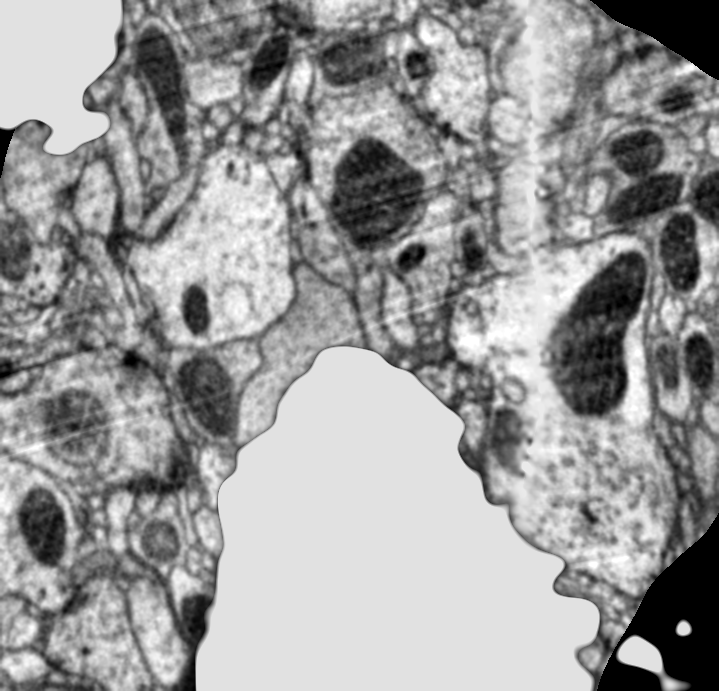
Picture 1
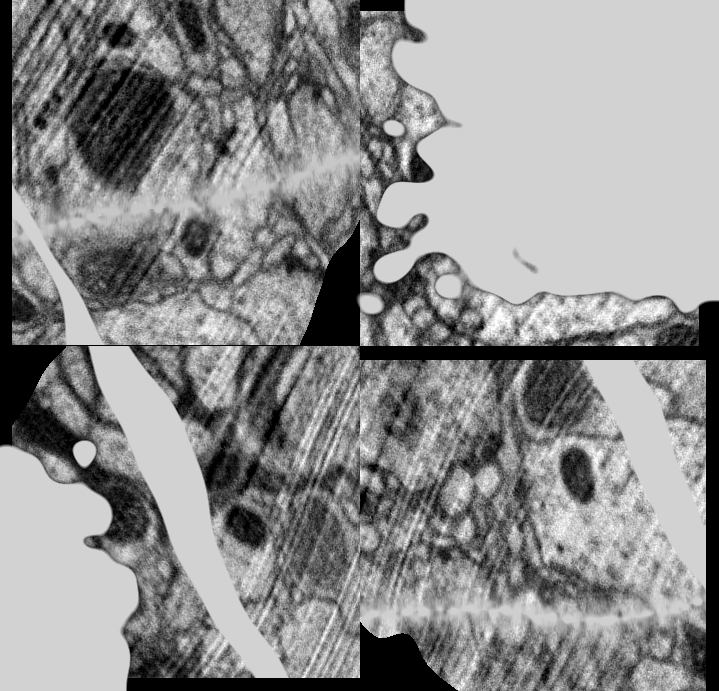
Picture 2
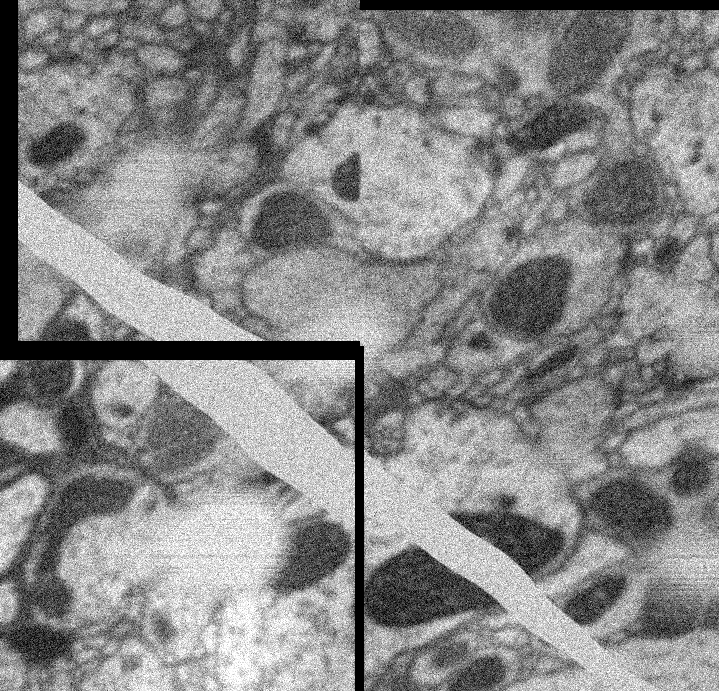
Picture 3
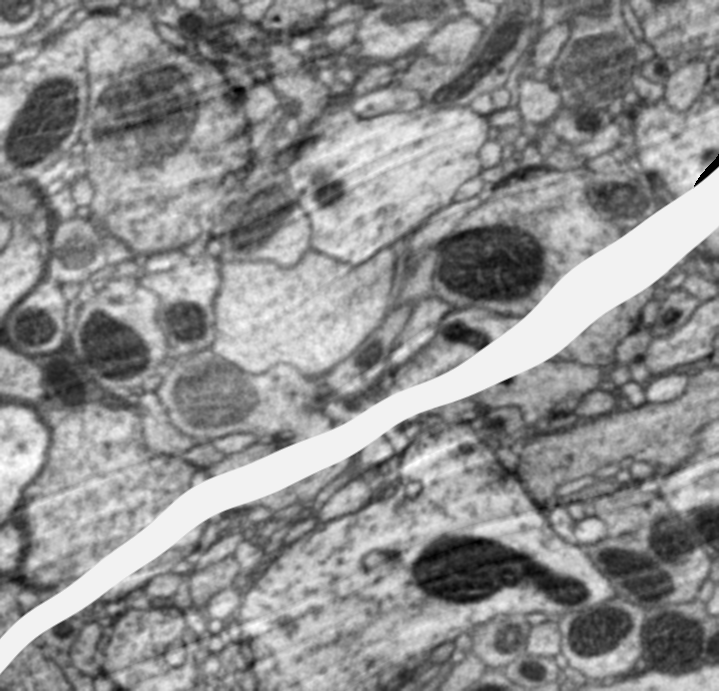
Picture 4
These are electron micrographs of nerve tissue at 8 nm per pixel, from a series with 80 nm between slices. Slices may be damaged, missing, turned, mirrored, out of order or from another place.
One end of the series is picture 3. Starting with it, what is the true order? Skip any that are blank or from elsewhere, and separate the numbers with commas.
3, 2, 1, 4

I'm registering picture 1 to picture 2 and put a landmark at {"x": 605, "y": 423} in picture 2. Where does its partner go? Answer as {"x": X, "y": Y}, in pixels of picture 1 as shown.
{"x": 243, "y": 350}

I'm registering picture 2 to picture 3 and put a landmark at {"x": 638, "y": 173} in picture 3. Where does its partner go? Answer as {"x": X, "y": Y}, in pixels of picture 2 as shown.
{"x": 105, "y": 291}

